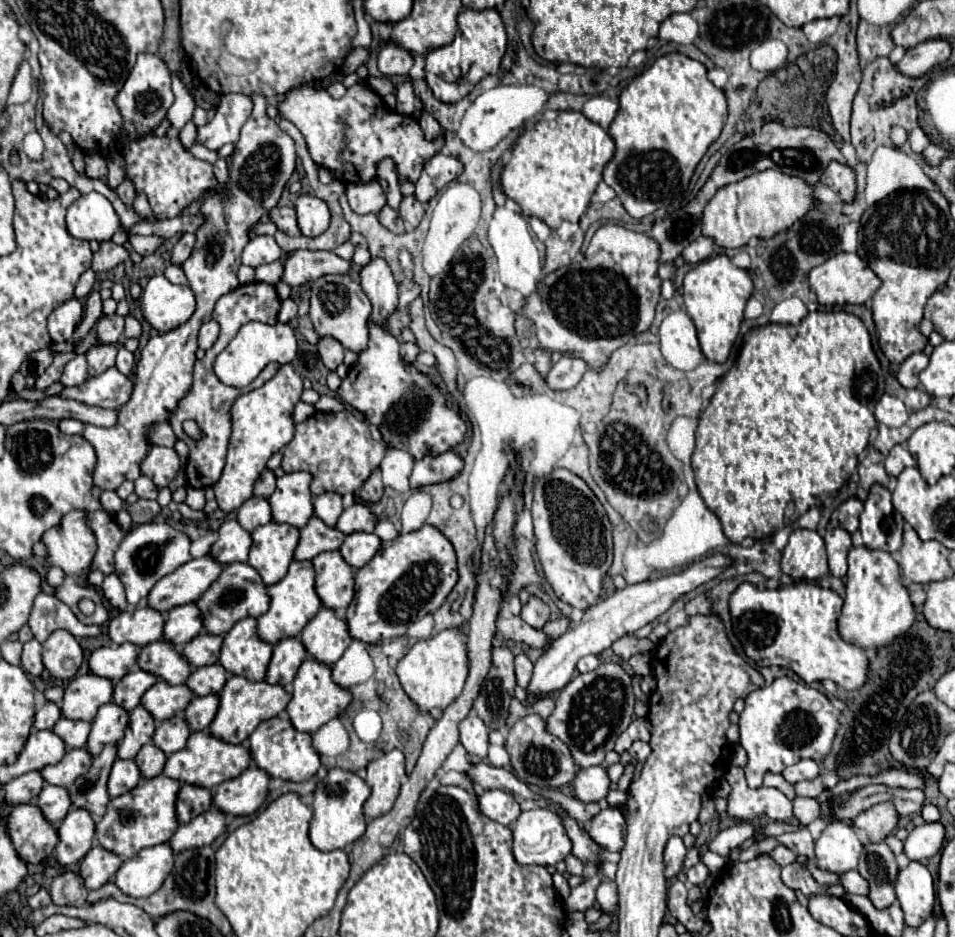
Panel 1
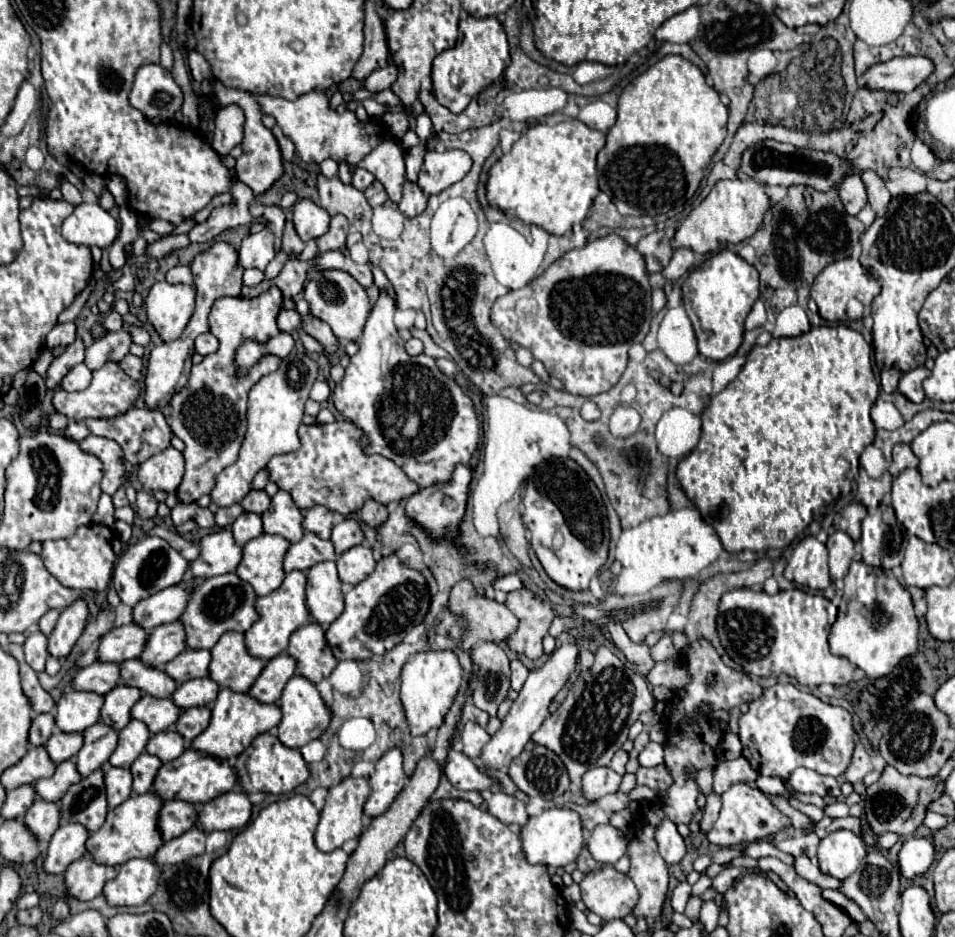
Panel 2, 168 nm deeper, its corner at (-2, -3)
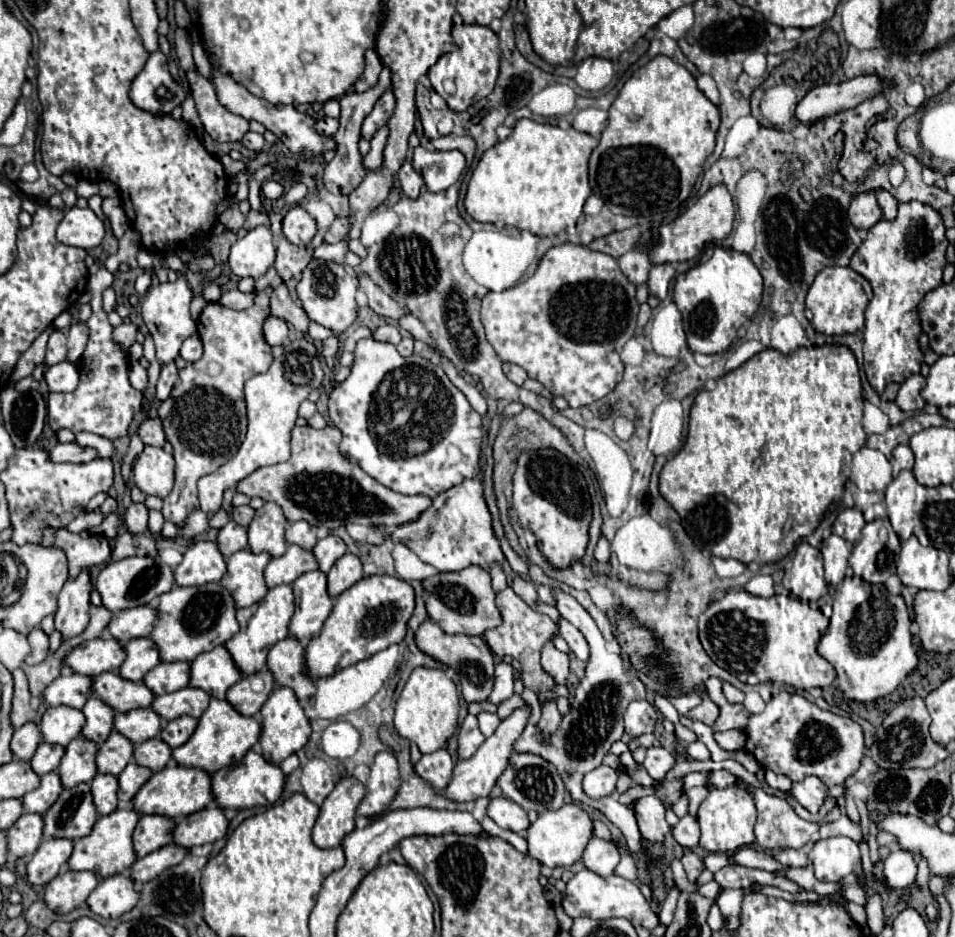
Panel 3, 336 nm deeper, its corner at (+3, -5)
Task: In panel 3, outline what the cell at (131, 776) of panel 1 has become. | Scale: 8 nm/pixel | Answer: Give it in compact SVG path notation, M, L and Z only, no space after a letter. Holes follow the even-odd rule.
M95 775L91 781L91 793L93 793L93 803L101 815L109 815L111 811L117 809L117 791L119 791L119 781L115 775Z

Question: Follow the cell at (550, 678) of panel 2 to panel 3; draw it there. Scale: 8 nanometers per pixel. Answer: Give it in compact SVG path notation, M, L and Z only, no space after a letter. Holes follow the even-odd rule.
M523 705L523 707L517 707L507 719L503 719L501 725L495 729L495 733L489 739L485 739L485 743L475 751L475 755L471 759L459 761L455 765L453 779L451 779L449 787L443 791L443 795L449 797L449 799L453 799L453 801L475 801L481 795L487 797L489 791L491 791L491 787L497 783L499 775L507 769L509 757L513 755L515 739L519 739L519 735L523 733L523 727L527 725L529 715L531 715L531 707Z

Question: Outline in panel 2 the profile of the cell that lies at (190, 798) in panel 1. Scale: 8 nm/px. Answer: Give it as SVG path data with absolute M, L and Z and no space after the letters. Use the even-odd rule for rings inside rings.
M164 801L158 811L158 831L162 841L170 841L180 833L186 833L196 823L194 805L184 805L184 801Z

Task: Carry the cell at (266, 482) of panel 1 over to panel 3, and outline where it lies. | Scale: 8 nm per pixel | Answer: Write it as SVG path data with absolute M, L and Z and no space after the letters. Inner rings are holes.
M241 505L241 507L233 509L233 521L239 523L239 525L243 525L243 527L247 527L251 523L253 515L255 515L255 509L249 507L249 505Z

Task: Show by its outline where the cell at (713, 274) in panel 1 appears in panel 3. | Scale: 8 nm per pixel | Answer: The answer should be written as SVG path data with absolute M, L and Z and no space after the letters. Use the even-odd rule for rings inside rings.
M715 244L708 245L693 269L677 275L673 287L673 299L683 315L689 349L705 355L725 353L737 337L741 325L757 311L761 291L763 279L749 255Z

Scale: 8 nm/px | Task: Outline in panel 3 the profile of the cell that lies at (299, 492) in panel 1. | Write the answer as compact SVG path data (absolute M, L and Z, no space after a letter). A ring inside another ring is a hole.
M265 503L255 511L253 521L249 523L249 549L253 553L267 551L271 557L283 555L287 551L285 541L287 519L283 519L283 511L277 503Z

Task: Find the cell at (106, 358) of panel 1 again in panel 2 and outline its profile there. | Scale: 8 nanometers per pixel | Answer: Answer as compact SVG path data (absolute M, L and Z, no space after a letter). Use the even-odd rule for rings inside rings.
M126 329L120 331L108 331L100 341L94 341L86 349L86 367L88 369L100 369L106 361L122 361L132 345L132 337Z

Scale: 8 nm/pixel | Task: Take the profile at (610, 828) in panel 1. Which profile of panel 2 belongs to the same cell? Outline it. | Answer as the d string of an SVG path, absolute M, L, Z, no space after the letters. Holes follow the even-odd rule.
M598 825L592 831L586 847L598 863L614 865L626 853L628 839L612 825Z

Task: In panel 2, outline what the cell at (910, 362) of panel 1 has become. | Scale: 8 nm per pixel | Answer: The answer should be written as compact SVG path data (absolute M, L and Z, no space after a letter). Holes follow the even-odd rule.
M916 367L908 373L902 375L898 391L910 399L912 403L922 403L924 401L924 391L922 391L922 381L930 377L930 371L926 367Z

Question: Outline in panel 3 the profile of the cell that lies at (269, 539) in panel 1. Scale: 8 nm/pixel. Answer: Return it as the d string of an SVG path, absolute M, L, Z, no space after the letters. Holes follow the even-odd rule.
M251 549L237 551L227 559L227 573L221 579L221 585L233 593L237 607L249 607L267 595L269 587L263 579L263 571L269 561L271 555L255 555Z

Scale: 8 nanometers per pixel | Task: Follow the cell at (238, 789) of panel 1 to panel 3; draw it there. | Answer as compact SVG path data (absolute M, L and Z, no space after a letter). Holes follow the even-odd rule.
M211 803L209 807L197 811L195 815L187 815L185 819L181 817L173 831L173 841L181 847L191 849L195 845L213 843L225 837L227 827L229 819L225 817L225 811L221 807L215 807L215 803Z

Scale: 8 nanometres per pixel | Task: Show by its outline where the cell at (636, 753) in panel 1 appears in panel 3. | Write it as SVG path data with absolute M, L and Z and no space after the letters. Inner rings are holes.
M649 747L643 767L653 779L661 779L675 763L675 755L665 747Z

